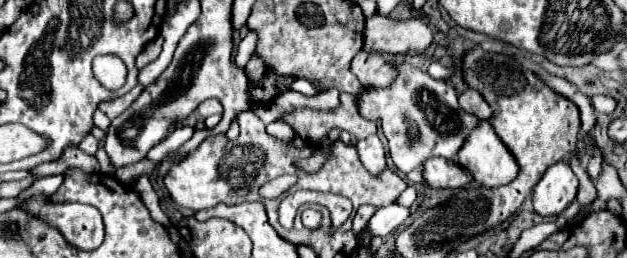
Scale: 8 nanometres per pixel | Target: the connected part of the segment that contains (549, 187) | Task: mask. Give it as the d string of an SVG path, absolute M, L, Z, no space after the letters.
M567 162L553 164L533 188L533 210L541 216L561 214L577 196L577 176Z

